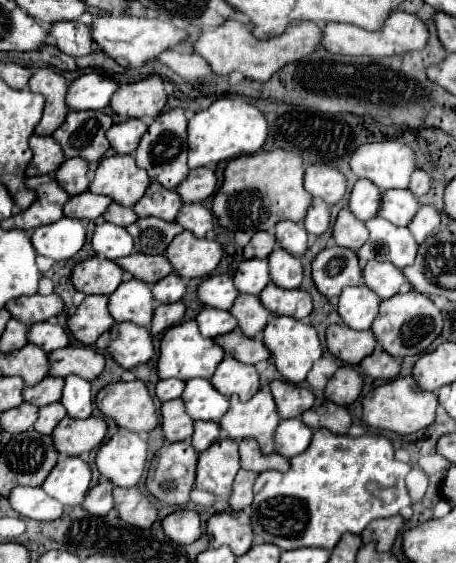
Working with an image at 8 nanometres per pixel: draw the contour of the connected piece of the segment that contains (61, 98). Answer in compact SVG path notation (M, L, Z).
M36 69L30 77L28 87L32 93L44 95L44 115L42 121L36 125L36 135L52 135L64 121L68 107L66 107L66 91L68 83L62 75L54 69Z

